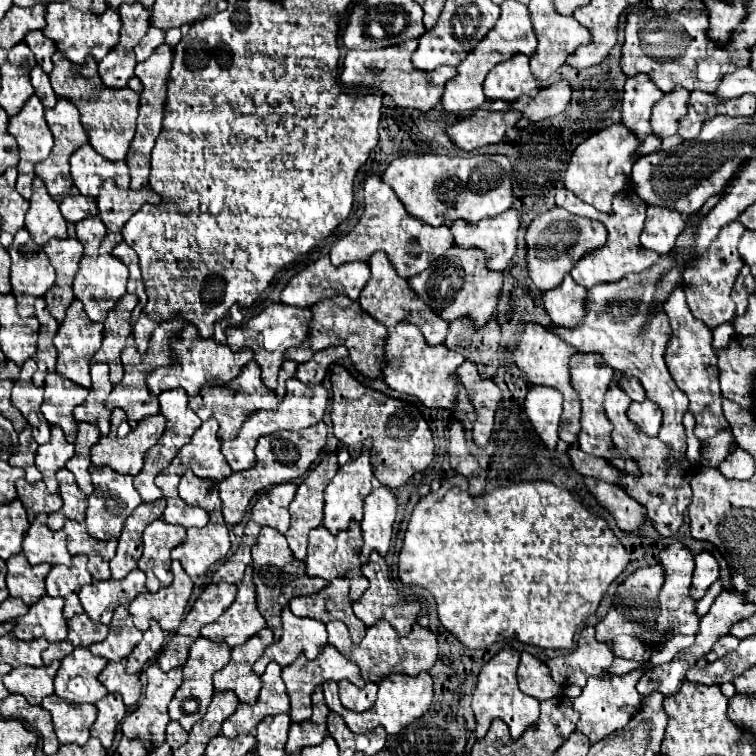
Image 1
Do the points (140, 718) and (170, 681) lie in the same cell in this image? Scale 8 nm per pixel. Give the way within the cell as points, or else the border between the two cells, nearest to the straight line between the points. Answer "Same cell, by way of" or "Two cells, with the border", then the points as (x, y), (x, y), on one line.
Same cell, by way of (152, 699)

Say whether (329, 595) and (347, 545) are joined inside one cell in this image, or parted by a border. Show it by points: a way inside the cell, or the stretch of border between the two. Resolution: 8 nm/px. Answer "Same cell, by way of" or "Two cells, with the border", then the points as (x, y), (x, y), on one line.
Two cells, with the border (327, 583), (335, 581), (336, 578), (347, 578), (351, 582), (351, 590), (349, 591), (349, 597), (353, 603)

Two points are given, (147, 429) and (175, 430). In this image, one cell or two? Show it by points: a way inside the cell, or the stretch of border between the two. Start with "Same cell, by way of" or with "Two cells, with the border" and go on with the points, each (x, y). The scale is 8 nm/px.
Two cells, with the border (133, 477), (142, 471), (148, 450), (156, 444), (157, 437), (165, 430), (165, 418), (161, 417), (160, 413)

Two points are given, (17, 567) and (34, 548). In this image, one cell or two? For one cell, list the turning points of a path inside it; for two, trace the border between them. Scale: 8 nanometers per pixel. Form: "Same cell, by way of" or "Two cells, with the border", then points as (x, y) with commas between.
Two cells, with the border (23, 553), (24, 556), (28, 559), (28, 562), (32, 564), (32, 566), (39, 566), (43, 563), (53, 565)

